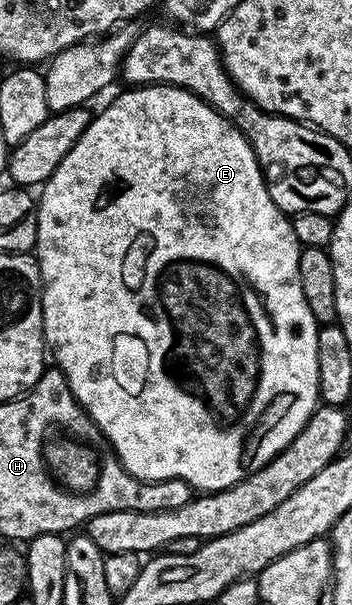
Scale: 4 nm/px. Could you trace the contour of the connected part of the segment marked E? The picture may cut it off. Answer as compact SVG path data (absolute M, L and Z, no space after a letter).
M145 84L132 86L121 96L116 96L100 113L93 115L86 126L85 132L70 147L70 152L58 163L57 169L50 174L38 192L38 234L34 259L40 265L40 282L44 290L42 298L42 318L44 319L44 343L47 351L54 359L55 367L59 368L66 382L70 382L70 390L74 398L84 407L88 417L96 423L99 435L105 436L112 443L111 451L120 459L120 465L134 478L139 480L185 480L194 490L201 493L226 490L238 482L242 482L252 472L271 462L286 446L294 442L294 438L306 426L308 419L321 403L320 387L318 386L318 334L320 328L314 314L310 314L310 306L302 298L302 282L298 282L298 258L302 245L296 241L291 219L275 204L268 193L268 185L264 178L264 169L256 159L252 149L252 141L236 129L235 124L219 112L211 108L200 96L195 96L190 90L179 88L173 84Z

